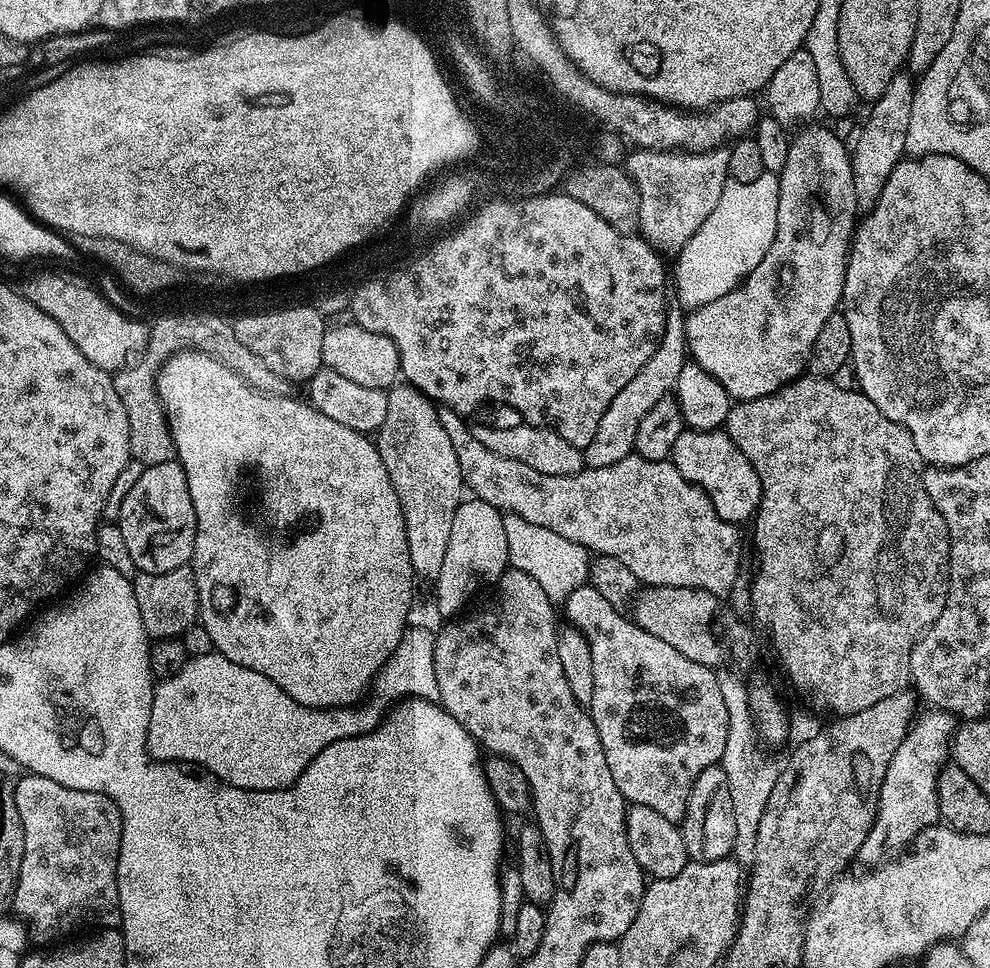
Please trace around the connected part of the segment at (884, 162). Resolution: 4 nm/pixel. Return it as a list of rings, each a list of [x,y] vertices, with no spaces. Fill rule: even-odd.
[[[901,70],[886,86],[886,90],[871,101],[868,117],[860,128],[860,137],[856,140],[856,152],[851,153],[852,185],[856,191],[857,201],[871,201],[880,191],[884,180],[891,174],[894,166],[900,163],[905,155],[906,130],[910,126],[910,106],[912,105],[912,93],[914,80],[907,71]]]

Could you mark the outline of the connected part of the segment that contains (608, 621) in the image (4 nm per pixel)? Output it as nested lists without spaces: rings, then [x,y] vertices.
[[[581,586],[565,598],[562,612],[563,608],[568,615],[567,623],[579,630],[589,644],[594,676],[590,711],[598,738],[602,738],[606,766],[610,766],[610,774],[614,774],[614,786],[618,786],[629,805],[650,806],[663,818],[683,821],[690,790],[698,774],[720,764],[726,747],[726,703],[718,688],[715,671],[698,662],[690,662],[686,654],[678,654],[674,646],[639,628],[621,609],[610,606],[598,590]]]

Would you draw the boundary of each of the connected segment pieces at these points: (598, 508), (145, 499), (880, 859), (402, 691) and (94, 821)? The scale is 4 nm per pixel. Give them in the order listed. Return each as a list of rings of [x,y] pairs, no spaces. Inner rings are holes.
[[[441,407],[438,415],[450,438],[450,446],[454,446],[467,491],[475,499],[490,502],[490,506],[507,510],[513,516],[526,518],[526,522],[534,522],[534,526],[554,530],[554,534],[572,544],[581,544],[589,553],[618,558],[618,562],[624,563],[641,585],[653,588],[701,588],[721,598],[727,597],[727,592],[735,586],[740,576],[740,536],[736,533],[739,532],[737,525],[718,518],[712,500],[697,484],[682,478],[671,459],[647,461],[633,454],[622,458],[622,462],[614,462],[614,466],[585,467],[583,472],[573,476],[538,474],[538,470],[526,466],[526,462],[502,458],[502,454],[494,454],[494,450],[482,446],[475,431],[464,425],[465,417],[461,413]]]
[[[175,459],[145,467],[122,502],[118,523],[137,573],[166,574],[191,561],[196,537],[194,506],[184,481],[184,471]]]
[[[941,708],[924,711],[928,712],[915,717],[906,738],[898,750],[894,750],[894,758],[890,758],[890,766],[882,778],[876,817],[858,853],[859,863],[868,864],[864,866],[879,866],[903,853],[919,832],[920,835],[927,833],[941,819],[936,783],[945,764],[949,763],[950,745],[958,720]]]
[[[415,626],[404,629],[398,650],[394,650],[394,654],[376,675],[374,692],[375,688],[376,696],[369,695],[366,702],[359,706],[307,708],[294,702],[294,698],[286,695],[273,680],[266,678],[266,674],[238,666],[238,662],[230,662],[230,658],[213,650],[205,656],[189,658],[182,670],[178,670],[178,674],[160,680],[155,685],[148,723],[148,755],[165,764],[195,766],[225,784],[251,792],[273,792],[279,788],[288,788],[306,770],[306,766],[310,766],[310,762],[314,762],[314,758],[326,750],[326,746],[374,731],[385,715],[384,704],[391,705],[409,698],[435,701],[439,697],[438,678],[434,672],[433,629]]]
[[[24,774],[15,781],[12,793],[14,806],[18,810],[18,818],[22,822],[24,835],[24,853],[16,879],[16,891],[12,893],[10,905],[13,912],[28,929],[28,934],[33,945],[48,946],[51,940],[60,940],[64,932],[76,932],[79,928],[92,928],[88,930],[112,930],[120,922],[120,899],[118,898],[118,854],[120,853],[120,811],[118,806],[109,798],[85,788],[71,788],[62,786],[62,782],[54,782],[54,778]]]

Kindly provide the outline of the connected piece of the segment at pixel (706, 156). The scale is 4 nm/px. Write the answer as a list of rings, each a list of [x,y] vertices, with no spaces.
[[[729,147],[708,149],[702,152],[683,150],[654,151],[652,149],[632,150],[622,167],[636,186],[639,196],[639,233],[659,253],[677,255],[685,243],[693,236],[698,226],[717,206],[722,190],[728,183]]]

